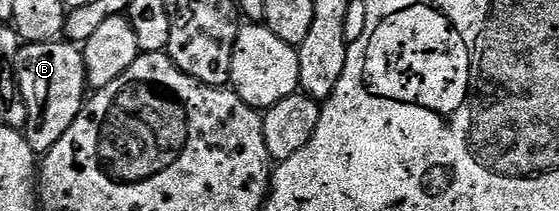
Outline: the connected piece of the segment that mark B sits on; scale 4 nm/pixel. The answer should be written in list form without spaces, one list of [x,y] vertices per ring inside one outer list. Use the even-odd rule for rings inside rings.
[[[53,41],[51,43],[24,43],[16,58],[16,84],[22,93],[22,101],[26,101],[26,125],[22,132],[30,149],[37,153],[46,153],[56,144],[58,137],[74,125],[80,110],[84,108],[86,94],[89,90],[84,64],[84,52],[77,44],[67,41]]]

